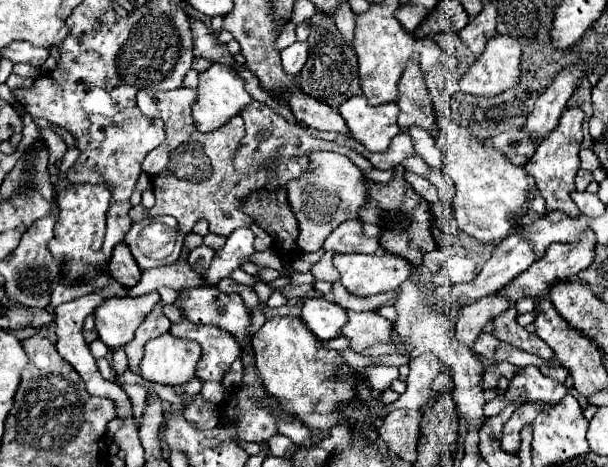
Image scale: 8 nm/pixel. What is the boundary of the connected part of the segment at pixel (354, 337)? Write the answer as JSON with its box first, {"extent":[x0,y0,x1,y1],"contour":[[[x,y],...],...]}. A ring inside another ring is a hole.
{"extent":[341,311,393,353],"contour":[[[347,311],[347,315],[349,319],[345,323],[345,329],[341,329],[341,333],[345,339],[349,339],[351,349],[357,353],[373,343],[385,343],[393,335],[393,323],[373,311],[367,313]]]}

